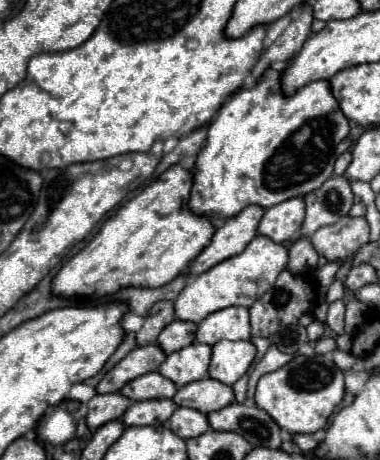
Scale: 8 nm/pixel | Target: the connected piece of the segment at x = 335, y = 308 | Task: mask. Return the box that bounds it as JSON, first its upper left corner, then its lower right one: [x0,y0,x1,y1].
[327,301,345,335]

